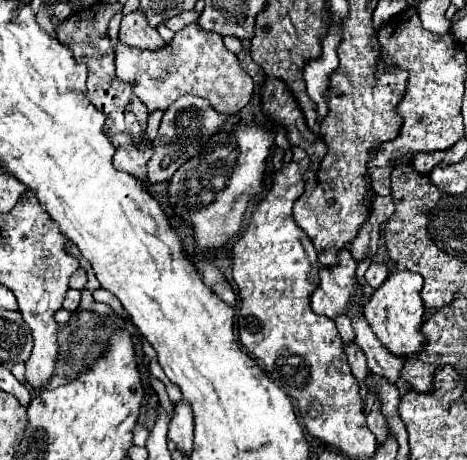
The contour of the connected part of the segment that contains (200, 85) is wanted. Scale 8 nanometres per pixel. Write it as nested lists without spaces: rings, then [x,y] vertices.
[[[191,23],[175,33],[169,45],[157,51],[131,49],[121,41],[115,45],[117,77],[125,83],[133,83],[135,95],[147,105],[149,111],[165,111],[173,101],[185,93],[207,99],[219,113],[239,113],[255,91],[253,79],[241,69],[239,59],[225,49],[219,33],[203,31],[197,23]]]

